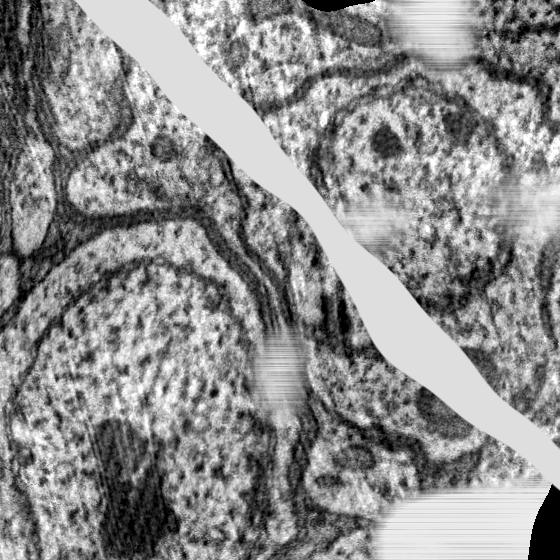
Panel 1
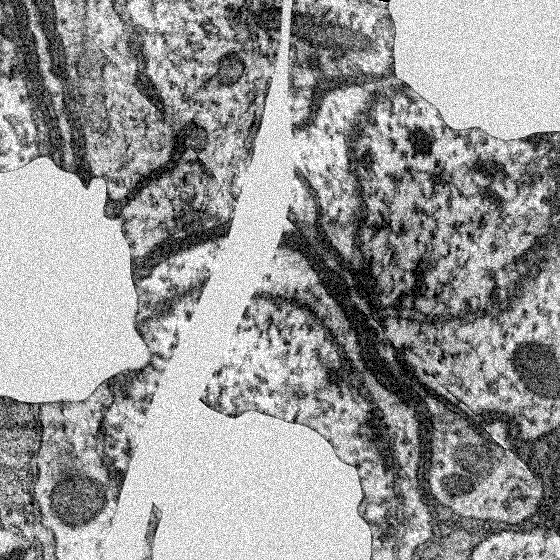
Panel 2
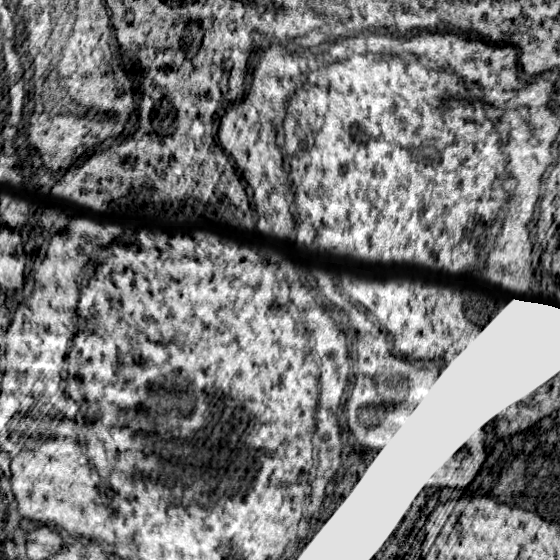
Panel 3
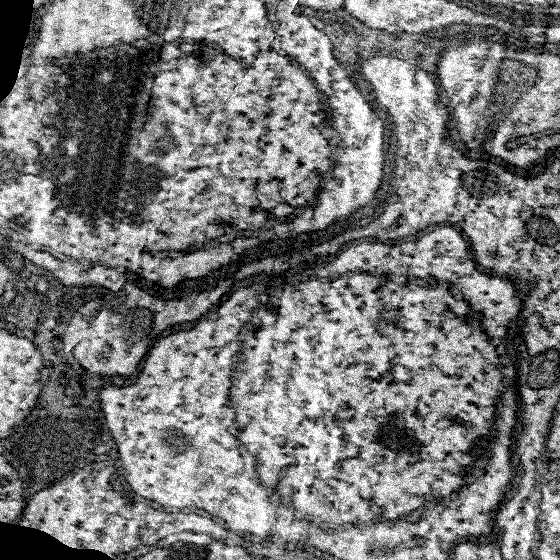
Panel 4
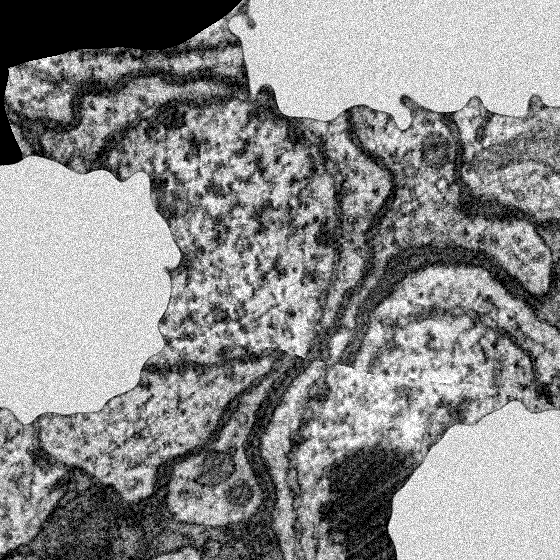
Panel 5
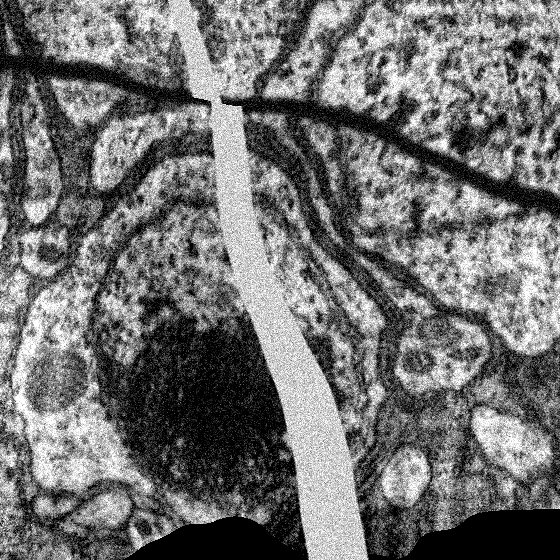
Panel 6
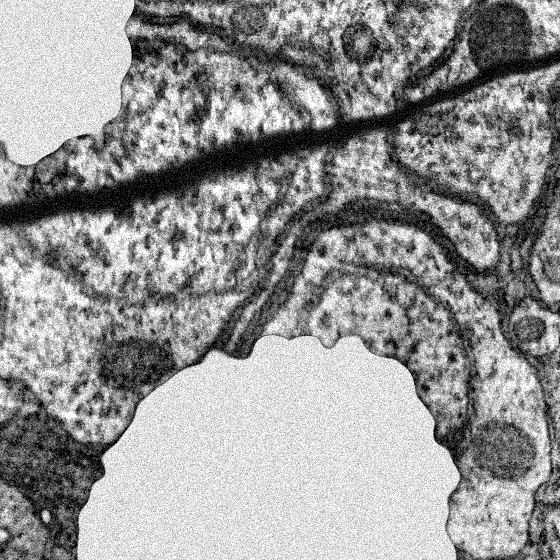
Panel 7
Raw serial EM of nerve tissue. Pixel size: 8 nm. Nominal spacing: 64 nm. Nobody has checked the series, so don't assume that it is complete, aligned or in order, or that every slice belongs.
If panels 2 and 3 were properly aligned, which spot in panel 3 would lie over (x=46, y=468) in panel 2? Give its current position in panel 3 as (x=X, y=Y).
(x=7, y=399)

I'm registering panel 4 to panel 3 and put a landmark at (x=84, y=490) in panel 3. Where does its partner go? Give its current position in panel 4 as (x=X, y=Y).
(x=78, y=39)

